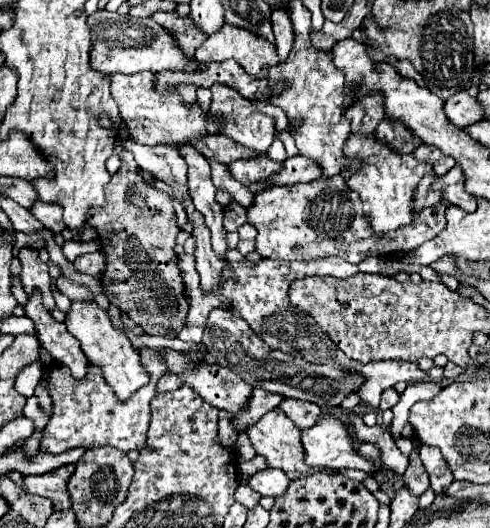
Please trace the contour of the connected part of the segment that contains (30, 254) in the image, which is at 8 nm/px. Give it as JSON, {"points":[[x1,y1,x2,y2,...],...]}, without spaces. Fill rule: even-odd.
{"points":[[23,247,19,251,19,261,21,261,21,281,23,281,23,287,25,287,25,293,31,295,35,289,41,291,43,295,43,303,47,309,53,309,55,307,55,301,53,301,53,293,51,293,51,277,49,277,49,271,47,271,47,263,43,263,39,259,39,253,31,247]]}

